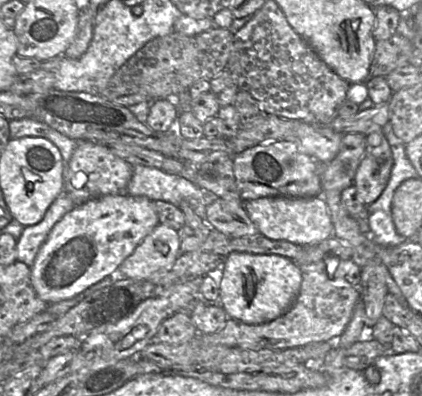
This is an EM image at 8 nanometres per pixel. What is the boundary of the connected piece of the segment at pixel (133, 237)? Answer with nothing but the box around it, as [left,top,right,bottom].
[30,194,159,304]

